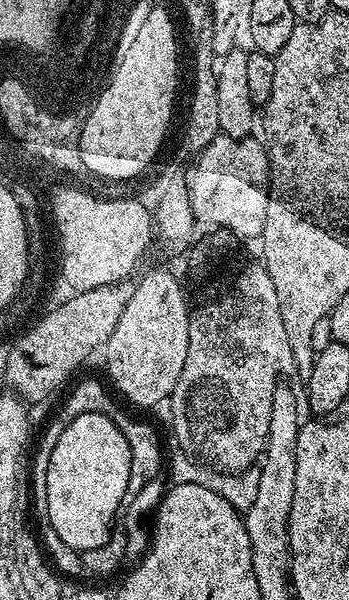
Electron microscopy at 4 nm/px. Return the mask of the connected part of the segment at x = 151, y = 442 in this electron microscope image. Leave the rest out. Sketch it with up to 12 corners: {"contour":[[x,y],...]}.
{"contour":[[96,378],[62,401],[37,438],[32,476],[48,475],[56,439],[76,415],[102,413],[128,439],[134,473],[159,473],[162,441]]}

